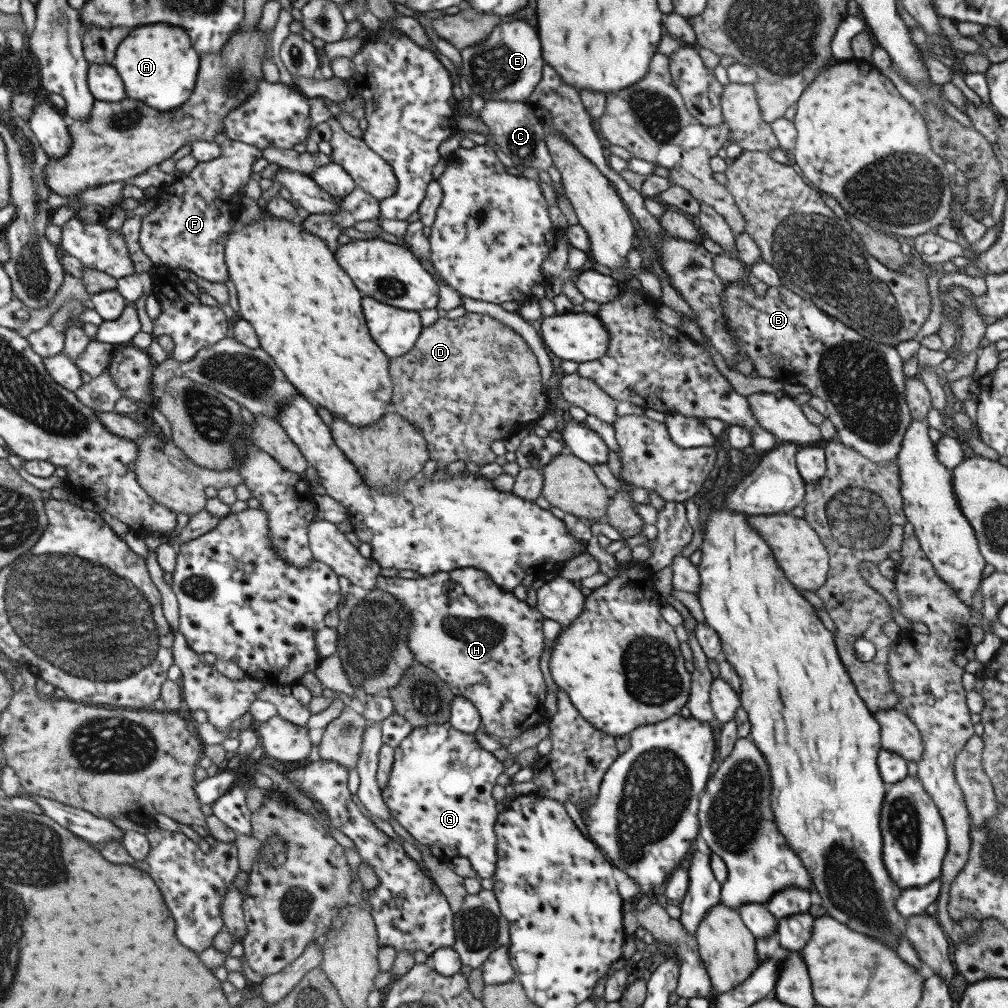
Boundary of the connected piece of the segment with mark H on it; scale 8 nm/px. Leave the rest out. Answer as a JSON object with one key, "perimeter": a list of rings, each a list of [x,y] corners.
{"perimeter":[[[457,568],[417,579],[378,575],[374,589],[397,598],[405,613],[411,615],[406,634],[407,649],[411,651],[414,663],[434,671],[450,687],[454,696],[461,695],[472,702],[480,717],[480,731],[494,738],[505,736],[513,739],[544,720],[543,700],[548,690],[539,671],[544,618],[535,607],[529,608],[511,591],[501,590],[485,572],[476,568]]]}

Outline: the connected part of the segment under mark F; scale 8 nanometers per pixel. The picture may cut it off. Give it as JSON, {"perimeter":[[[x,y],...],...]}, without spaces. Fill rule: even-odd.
{"perimeter":[[[218,135],[215,144],[219,146],[219,156],[208,162],[199,162],[187,174],[183,174],[175,182],[159,185],[153,196],[156,205],[140,220],[138,244],[152,264],[162,264],[171,269],[183,266],[187,271],[209,282],[224,282],[228,278],[228,270],[224,263],[223,243],[233,233],[235,225],[235,210],[239,206],[238,190],[245,186],[251,176],[251,166],[262,158],[262,152],[250,145],[228,140]]]}

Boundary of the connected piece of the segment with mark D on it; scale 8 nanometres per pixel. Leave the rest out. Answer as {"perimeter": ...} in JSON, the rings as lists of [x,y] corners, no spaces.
{"perimeter":[[[466,312],[455,319],[439,317],[433,324],[422,327],[415,344],[405,354],[388,359],[387,372],[389,372],[389,380],[392,384],[391,407],[405,422],[412,424],[425,439],[427,452],[429,453],[428,458],[435,460],[436,469],[438,470],[446,470],[447,464],[455,462],[455,460],[463,460],[464,463],[473,462],[473,464],[479,466],[493,462],[496,456],[489,449],[491,442],[499,439],[505,440],[511,434],[517,434],[523,428],[527,429],[533,422],[536,422],[546,414],[548,409],[549,393],[545,388],[542,388],[540,368],[537,366],[535,356],[519,334],[505,326],[502,322],[499,322],[496,318],[486,314]]]}

